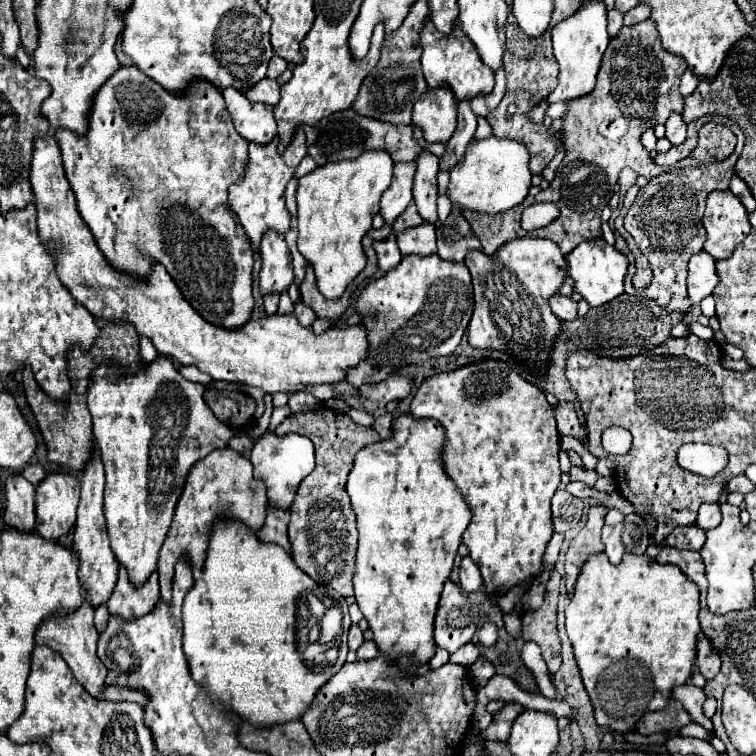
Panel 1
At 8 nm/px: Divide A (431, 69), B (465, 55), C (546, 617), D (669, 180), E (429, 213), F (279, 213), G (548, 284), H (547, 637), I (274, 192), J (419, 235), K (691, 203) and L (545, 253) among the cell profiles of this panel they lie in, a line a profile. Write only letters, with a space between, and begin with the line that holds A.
A B
C H
D K
E
F I
G L
J

